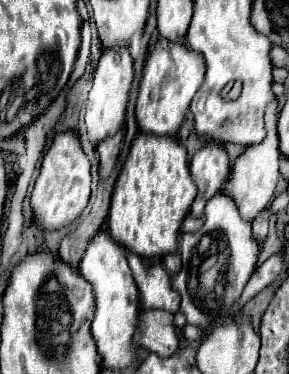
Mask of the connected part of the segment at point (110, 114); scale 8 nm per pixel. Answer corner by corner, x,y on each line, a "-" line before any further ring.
121,47
121,49
103,51
99,65
95,69
95,75
93,75
93,87
91,87
89,99
87,99
89,103
85,107
85,125
87,125
87,133
89,133
89,139
93,145
115,135
123,127
131,81
133,81
133,61
131,61
129,49

